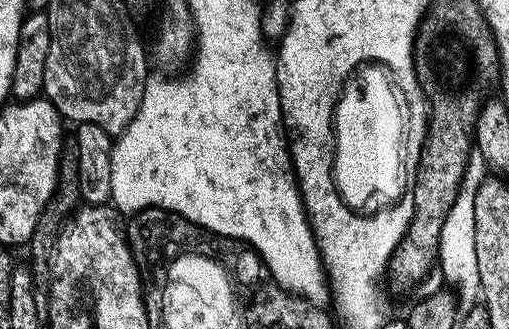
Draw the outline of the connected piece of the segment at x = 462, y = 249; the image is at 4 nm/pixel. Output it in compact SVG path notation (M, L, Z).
M478 153L470 156L467 171L463 175L463 183L459 187L453 207L445 217L445 225L441 225L437 267L443 270L450 286L457 296L457 307L460 312L476 306L480 302L479 274L477 273L477 245L475 244L475 222L473 221L473 201L480 183L485 178L483 159Z

